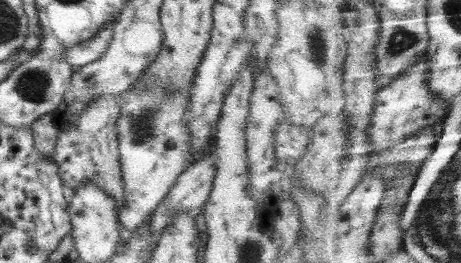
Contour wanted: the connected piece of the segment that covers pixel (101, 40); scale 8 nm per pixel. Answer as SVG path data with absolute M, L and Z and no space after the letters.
M108 24L97 35L93 35L91 39L82 41L75 46L65 48L65 61L71 65L73 69L90 64L99 59L111 43L113 37L113 24Z

